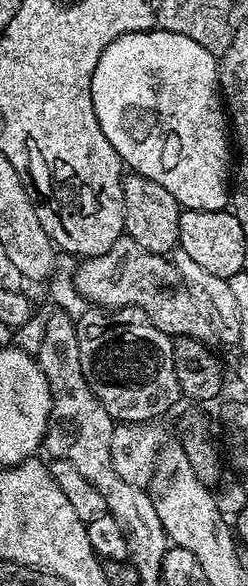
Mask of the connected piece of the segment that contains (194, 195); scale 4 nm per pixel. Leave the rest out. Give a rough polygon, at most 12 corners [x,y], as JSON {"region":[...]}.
{"region":[[154,27],[91,75],[99,127],[182,210],[231,201],[214,53]]}

